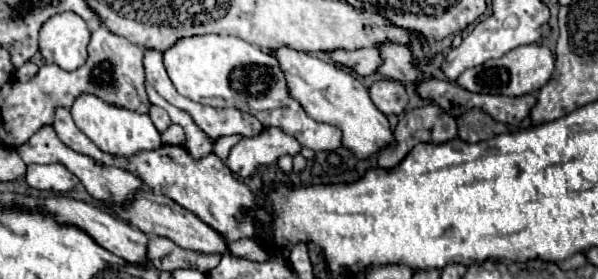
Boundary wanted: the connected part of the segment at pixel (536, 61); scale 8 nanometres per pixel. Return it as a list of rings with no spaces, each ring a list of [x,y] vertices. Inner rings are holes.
[[[528,44],[528,46],[518,46],[510,52],[506,52],[498,60],[486,60],[480,66],[474,66],[466,70],[460,78],[458,84],[470,92],[480,92],[480,94],[504,94],[504,96],[524,96],[538,92],[550,78],[554,70],[554,56],[546,46],[540,44]]]

